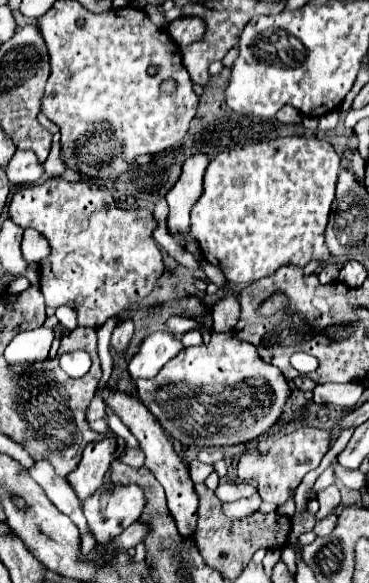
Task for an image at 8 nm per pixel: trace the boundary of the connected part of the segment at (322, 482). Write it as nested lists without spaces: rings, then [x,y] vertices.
[[[335,456],[335,460],[333,460],[333,464],[317,478],[317,482],[315,482],[315,492],[323,490],[323,488],[327,488],[327,486],[331,486],[331,484],[335,482],[335,462],[337,462],[337,456]]]

